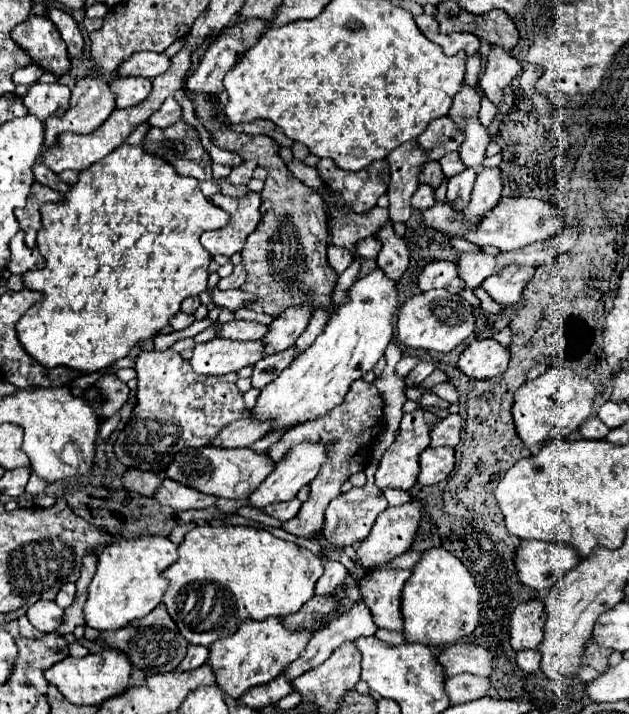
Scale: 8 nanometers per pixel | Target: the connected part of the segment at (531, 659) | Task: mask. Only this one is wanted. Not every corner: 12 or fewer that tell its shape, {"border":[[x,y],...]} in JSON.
{"border":[[518,652],[522,672],[540,670],[540,652]]}

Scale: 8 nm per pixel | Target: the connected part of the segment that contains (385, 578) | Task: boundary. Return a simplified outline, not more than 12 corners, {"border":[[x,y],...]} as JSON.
{"border":[[410,570],[360,580],[378,628],[404,630],[400,598]]}

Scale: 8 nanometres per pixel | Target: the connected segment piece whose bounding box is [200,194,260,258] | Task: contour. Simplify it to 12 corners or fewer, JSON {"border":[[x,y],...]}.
{"border":[[214,194],[230,214],[220,230],[200,242],[212,256],[230,258],[260,222],[260,194]]}

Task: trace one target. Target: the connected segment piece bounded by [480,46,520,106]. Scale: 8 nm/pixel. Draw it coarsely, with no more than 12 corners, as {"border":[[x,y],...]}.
{"border":[[490,46],[480,86],[498,106],[502,90],[520,72],[504,48]]}

